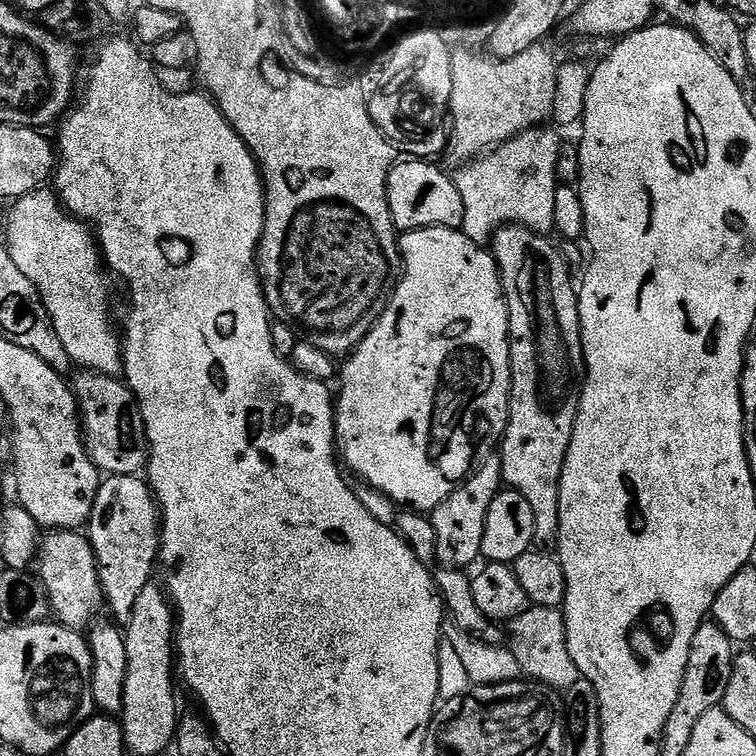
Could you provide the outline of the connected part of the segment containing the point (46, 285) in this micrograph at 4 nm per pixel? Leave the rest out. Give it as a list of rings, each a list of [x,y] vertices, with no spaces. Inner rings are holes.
[[[47,187],[20,197],[11,208],[6,237],[8,253],[14,258],[14,266],[34,282],[73,365],[119,377],[124,371],[122,336],[108,313],[109,277],[102,267],[102,253],[93,229],[69,215],[59,196]]]

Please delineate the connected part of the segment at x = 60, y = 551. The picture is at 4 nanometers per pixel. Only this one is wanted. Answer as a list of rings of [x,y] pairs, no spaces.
[[[49,531],[40,541],[38,575],[46,586],[51,615],[66,628],[83,633],[99,617],[96,615],[100,608],[102,612],[105,607],[104,591],[96,569],[96,555],[83,531]]]

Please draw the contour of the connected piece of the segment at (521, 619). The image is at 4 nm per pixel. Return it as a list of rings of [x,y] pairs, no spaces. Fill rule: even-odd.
[[[529,606],[522,615],[510,621],[512,641],[510,647],[514,658],[518,658],[521,673],[529,681],[545,684],[563,694],[574,682],[581,680],[574,658],[570,658],[570,646],[566,642],[566,622],[560,608],[537,608]]]

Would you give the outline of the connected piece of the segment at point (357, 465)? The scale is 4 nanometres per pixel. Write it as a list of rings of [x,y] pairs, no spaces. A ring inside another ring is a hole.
[[[460,228],[414,229],[405,231],[399,237],[399,241],[402,275],[397,279],[396,287],[388,297],[388,303],[384,305],[383,314],[376,319],[376,325],[338,368],[340,392],[338,388],[334,396],[336,443],[346,468],[348,463],[347,471],[361,476],[364,479],[361,481],[367,487],[376,488],[382,494],[386,494],[401,509],[430,514],[441,502],[450,498],[450,494],[454,494],[454,490],[476,471],[481,462],[493,455],[508,425],[508,396],[512,393],[508,303],[504,301],[504,286],[500,283],[500,268],[496,265],[496,257],[487,247],[476,244]]]

